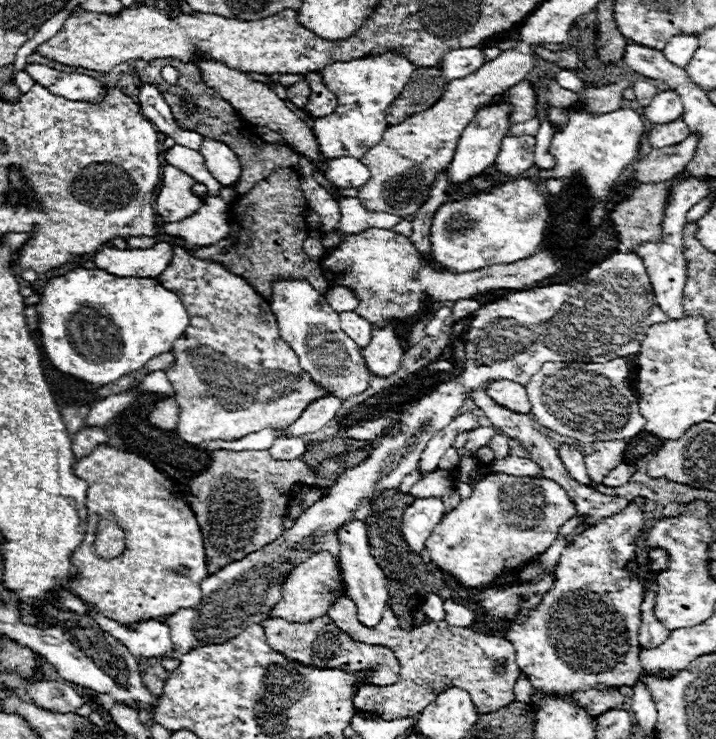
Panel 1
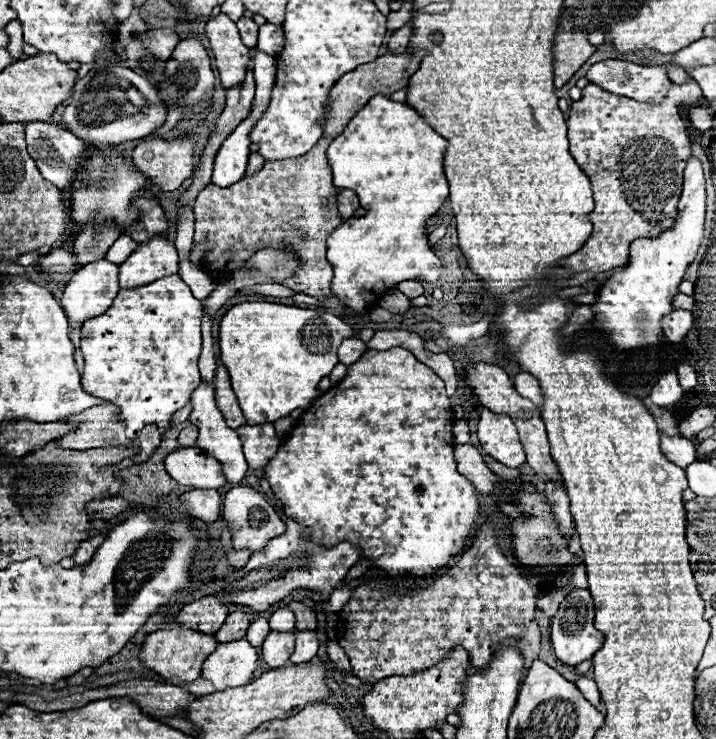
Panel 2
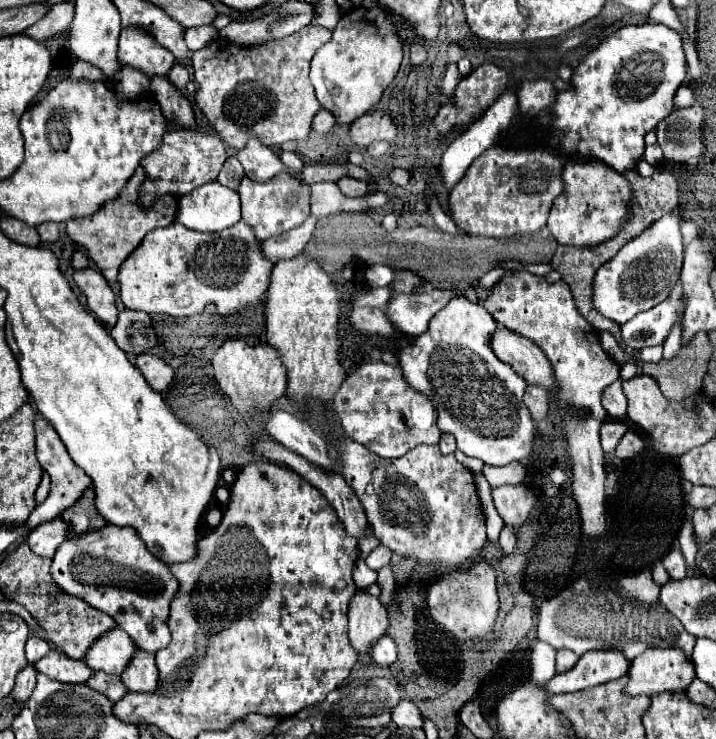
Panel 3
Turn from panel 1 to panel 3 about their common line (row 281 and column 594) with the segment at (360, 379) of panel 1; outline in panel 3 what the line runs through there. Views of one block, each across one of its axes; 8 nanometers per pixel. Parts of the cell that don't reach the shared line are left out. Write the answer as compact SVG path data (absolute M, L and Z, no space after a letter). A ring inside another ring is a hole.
M674 210L654 220L640 236L632 238L618 254L602 264L594 276L594 306L606 318L624 324L640 310L648 310L670 296L682 268L682 216Z

